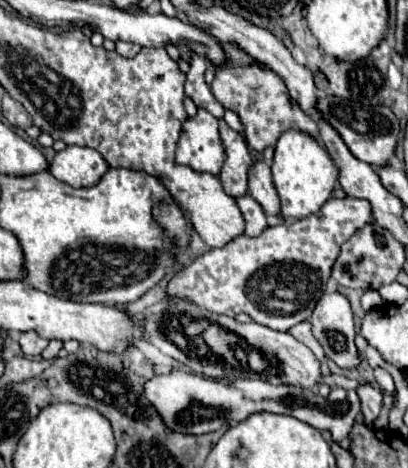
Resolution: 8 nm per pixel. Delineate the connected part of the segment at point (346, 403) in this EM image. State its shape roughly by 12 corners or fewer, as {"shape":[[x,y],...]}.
{"shape":[[180,367],[144,383],[164,425],[204,435],[254,413],[292,415],[348,437],[354,389],[324,399],[262,379]]}

